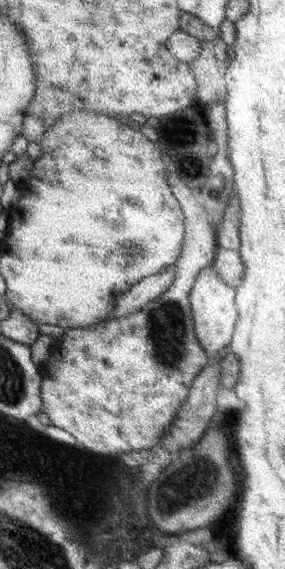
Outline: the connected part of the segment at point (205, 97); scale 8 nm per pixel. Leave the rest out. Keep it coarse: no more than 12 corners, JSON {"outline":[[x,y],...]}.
{"outline":[[220,37],[199,42],[187,66],[195,98],[227,97],[224,73],[234,52]]}

